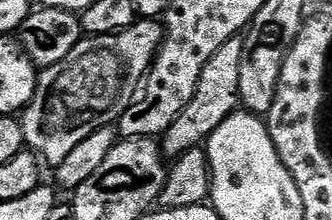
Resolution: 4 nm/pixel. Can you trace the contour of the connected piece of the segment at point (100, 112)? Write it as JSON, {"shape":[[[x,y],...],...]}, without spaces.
{"shape":[[[139,19],[133,26],[126,27],[120,31],[114,31],[108,35],[89,35],[84,37],[83,40],[75,46],[73,53],[69,53],[69,57],[65,57],[65,61],[57,61],[57,65],[42,68],[42,70],[38,72],[39,83],[35,86],[35,96],[27,103],[21,112],[24,144],[26,144],[30,150],[34,151],[36,156],[38,156],[44,164],[51,163],[50,165],[57,165],[61,161],[65,161],[65,157],[69,157],[69,153],[73,153],[73,149],[77,149],[77,145],[81,141],[85,141],[85,137],[89,137],[89,133],[97,133],[97,129],[112,126],[112,124],[123,116],[125,109],[135,102],[137,92],[140,90],[141,84],[146,80],[151,65],[155,62],[155,55],[159,52],[159,47],[163,43],[164,30],[165,27],[162,22],[154,19]]]}

